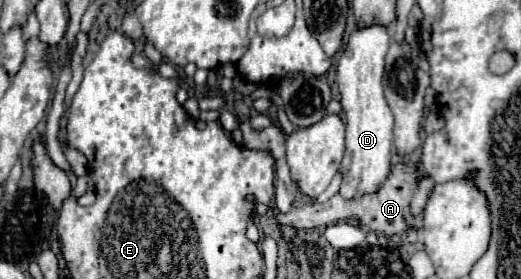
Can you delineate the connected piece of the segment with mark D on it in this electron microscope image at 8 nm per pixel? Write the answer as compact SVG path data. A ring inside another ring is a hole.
M357 26L345 42L347 48L343 48L339 54L337 86L341 92L341 106L347 120L345 156L341 162L343 182L339 190L343 198L353 198L377 190L383 184L383 178L387 178L389 174L393 148L393 114L383 96L382 84L389 42L391 36L387 26Z

